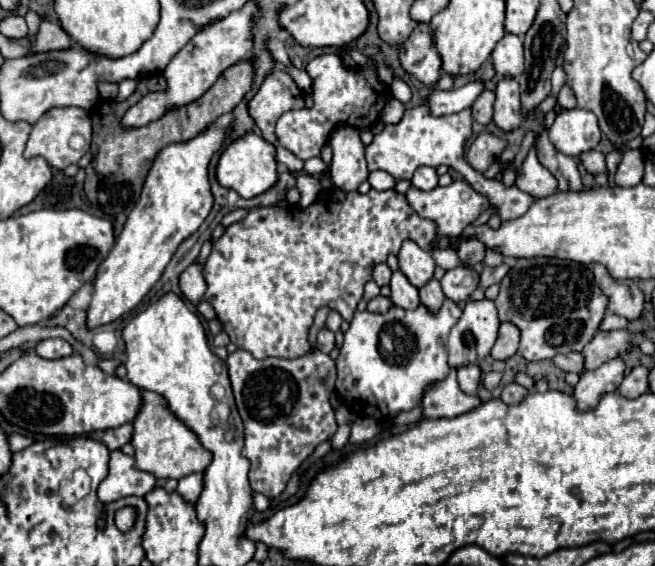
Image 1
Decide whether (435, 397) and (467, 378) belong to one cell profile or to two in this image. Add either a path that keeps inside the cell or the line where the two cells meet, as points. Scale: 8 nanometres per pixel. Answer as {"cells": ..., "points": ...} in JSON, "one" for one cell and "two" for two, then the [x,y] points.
{"cells":"two","points":[[456,370],[457,381],[460,390],[462,390],[462,392],[465,392],[466,394],[476,395]]}

